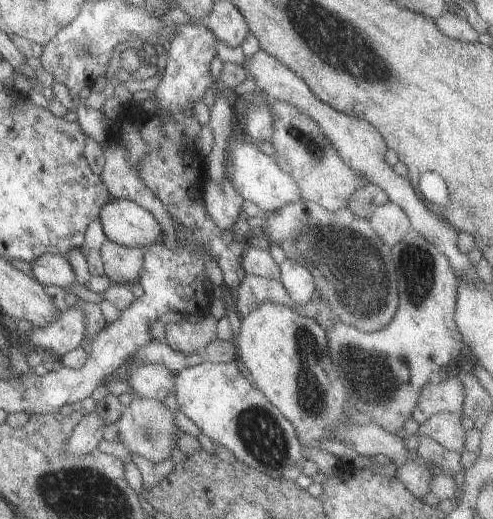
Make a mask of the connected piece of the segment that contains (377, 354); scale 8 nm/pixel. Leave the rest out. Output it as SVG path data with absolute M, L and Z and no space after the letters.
M408 231L402 241L392 247L390 257L394 257L398 265L398 309L390 323L380 331L364 333L336 321L326 331L326 339L328 357L342 379L352 409L368 415L370 423L384 431L402 435L402 427L412 419L412 411L430 373L442 373L450 361L458 361L462 335L454 323L458 279L448 259L416 231Z

